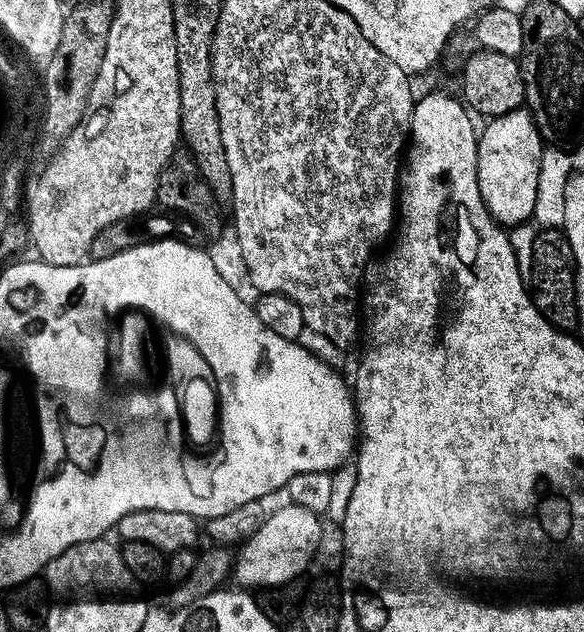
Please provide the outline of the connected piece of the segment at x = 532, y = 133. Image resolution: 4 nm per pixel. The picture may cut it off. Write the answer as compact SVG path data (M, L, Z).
M526 109L512 110L484 123L478 135L476 176L480 196L498 225L512 228L532 219L538 176L541 171L542 142L538 123Z

